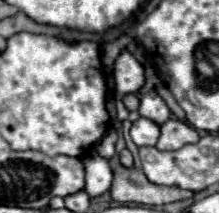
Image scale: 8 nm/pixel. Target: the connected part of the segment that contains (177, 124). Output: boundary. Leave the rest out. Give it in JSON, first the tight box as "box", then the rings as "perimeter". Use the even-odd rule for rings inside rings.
{"box":[156,119,200,151],"perimeter":[[[168,119],[160,125],[160,139],[156,143],[156,149],[160,151],[176,151],[188,143],[196,143],[200,139],[198,131],[194,131],[190,125],[178,119]]]}

